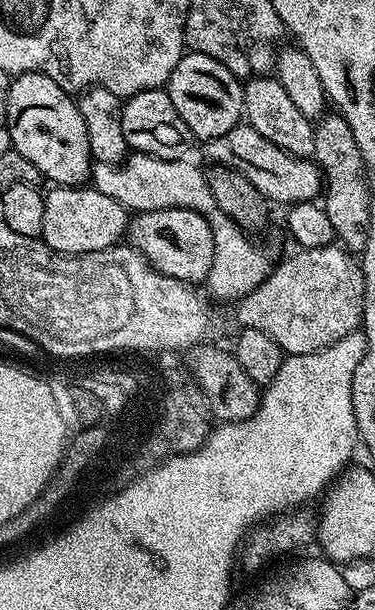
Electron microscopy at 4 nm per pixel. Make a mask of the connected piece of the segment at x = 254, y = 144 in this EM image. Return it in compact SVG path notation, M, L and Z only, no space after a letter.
M242 121L227 129L223 137L204 140L203 147L210 164L243 173L243 177L247 177L247 181L251 181L251 185L255 185L255 189L274 204L308 203L322 194L323 176L312 158L300 159L298 155L279 149L279 145L271 145L271 141L267 141L267 137L249 126L248 122Z

